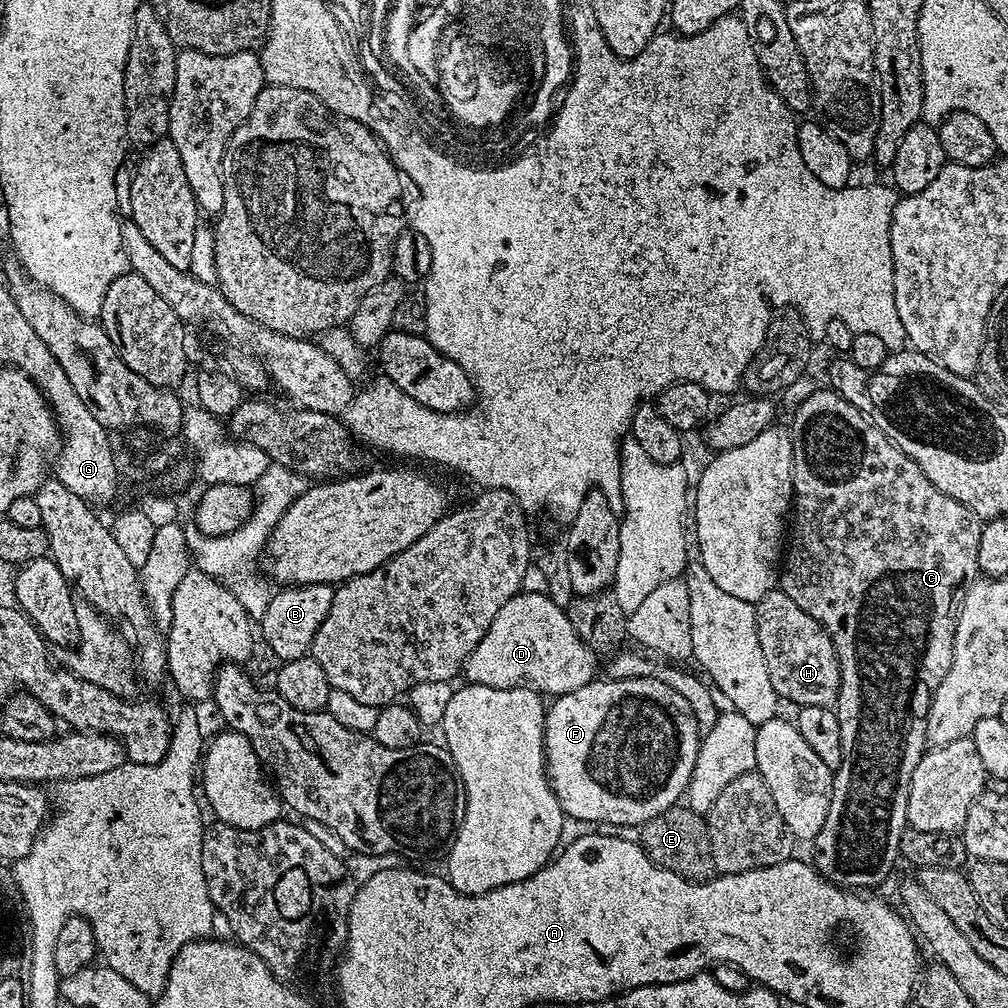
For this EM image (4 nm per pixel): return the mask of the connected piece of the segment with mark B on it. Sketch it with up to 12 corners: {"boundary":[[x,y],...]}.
{"boundary":[[330,584],[273,591],[259,613],[277,661],[311,653],[330,614]]}

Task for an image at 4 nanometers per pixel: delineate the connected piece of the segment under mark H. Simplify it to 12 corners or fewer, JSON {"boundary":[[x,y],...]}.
{"boundary":[[782,590],[756,604],[758,646],[781,701],[832,708],[830,634]]}

